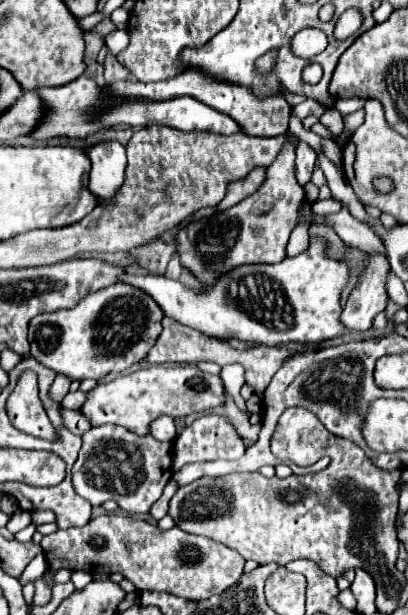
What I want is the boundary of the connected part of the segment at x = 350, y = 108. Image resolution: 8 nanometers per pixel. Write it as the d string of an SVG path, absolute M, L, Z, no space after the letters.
M347 98L347 100L337 100L335 102L335 108L341 112L341 114L351 114L359 108L365 106L365 100L363 98Z

